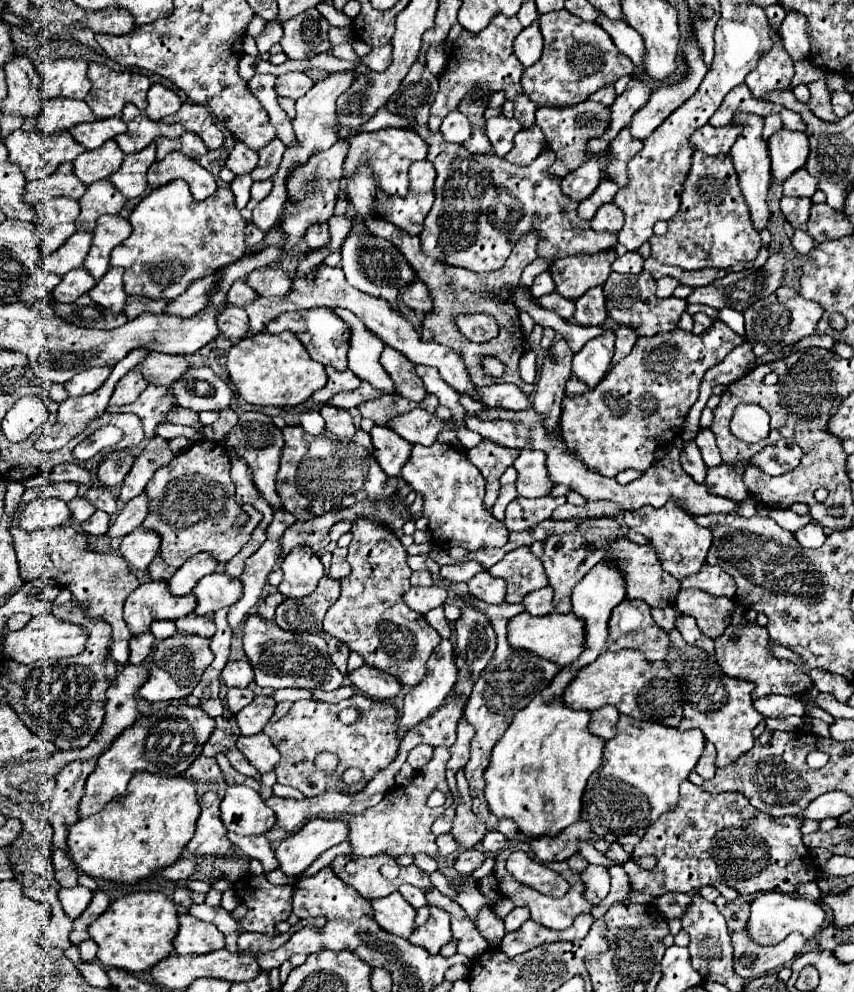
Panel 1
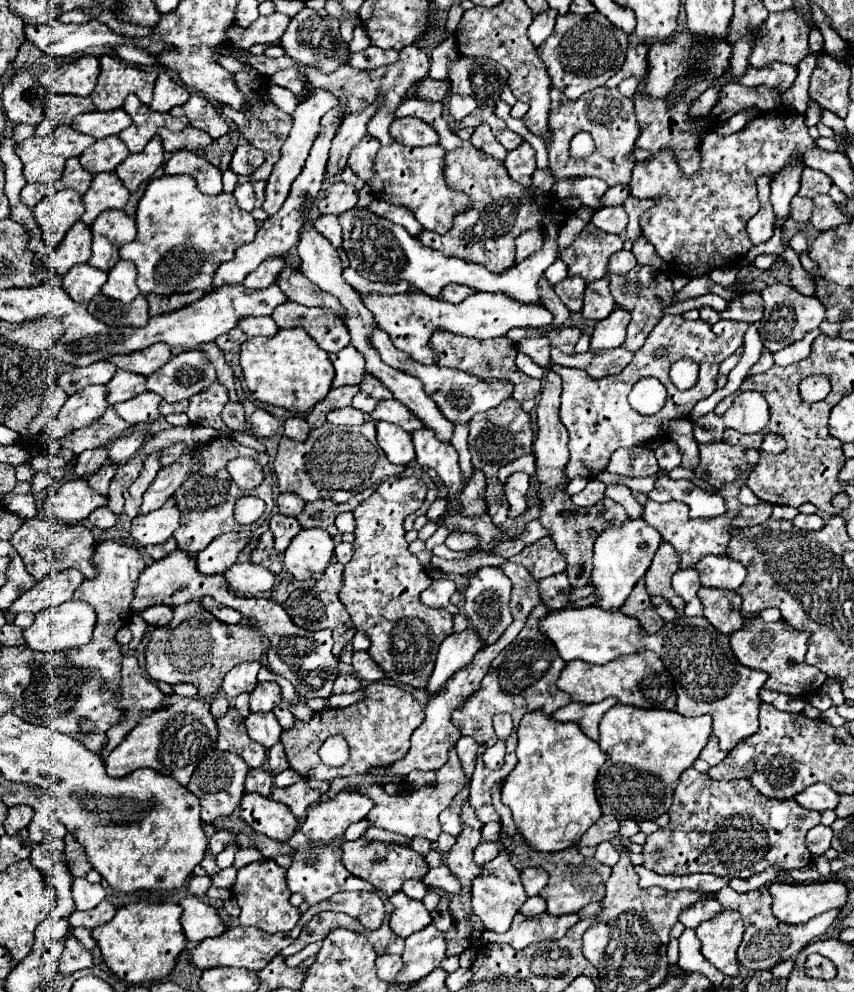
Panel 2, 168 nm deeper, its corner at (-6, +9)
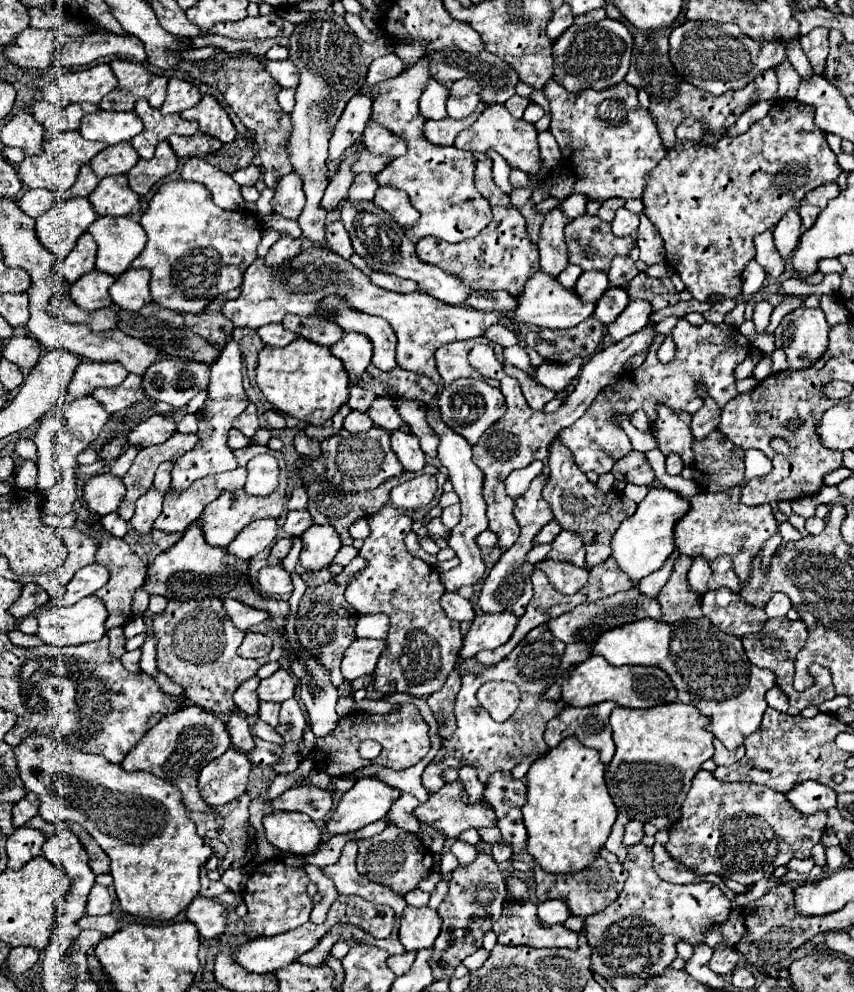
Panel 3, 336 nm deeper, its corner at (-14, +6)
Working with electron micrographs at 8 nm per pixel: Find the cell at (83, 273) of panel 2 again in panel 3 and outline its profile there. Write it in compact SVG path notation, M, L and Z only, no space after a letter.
M90 271L88 275L82 275L76 283L72 283L70 297L72 301L86 309L86 311L96 311L112 305L112 299L108 295L110 285L116 281L114 275L100 273L100 271Z

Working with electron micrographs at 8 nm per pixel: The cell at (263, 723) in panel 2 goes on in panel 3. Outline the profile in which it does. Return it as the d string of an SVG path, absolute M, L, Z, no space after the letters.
M262 701L258 715L260 715L260 719L266 721L270 727L276 727L276 725L278 725L278 711L280 711L280 705L276 705L276 703L264 703L264 701Z

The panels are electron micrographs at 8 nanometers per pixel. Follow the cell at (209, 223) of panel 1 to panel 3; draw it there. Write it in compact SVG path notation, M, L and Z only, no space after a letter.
M192 181L162 183L140 217L148 235L144 251L132 267L150 269L152 301L172 311L200 313L216 295L236 289L244 271L256 259L260 221L248 211L224 211L214 205L210 191Z

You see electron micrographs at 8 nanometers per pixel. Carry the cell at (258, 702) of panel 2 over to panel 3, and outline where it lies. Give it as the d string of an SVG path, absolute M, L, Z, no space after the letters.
M278 669L272 677L262 679L262 683L258 687L258 697L260 697L260 701L284 703L294 697L294 689L296 689L294 677L288 671Z

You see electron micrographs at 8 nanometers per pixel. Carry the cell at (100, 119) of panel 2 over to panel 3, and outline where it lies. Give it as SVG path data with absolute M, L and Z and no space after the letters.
M98 111L94 115L84 115L80 123L80 135L84 139L104 141L108 145L130 141L140 131L142 131L142 121L138 119L138 115L134 115L134 111L130 113Z

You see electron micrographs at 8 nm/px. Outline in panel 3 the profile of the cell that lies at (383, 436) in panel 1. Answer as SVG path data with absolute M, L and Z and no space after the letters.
M394 431L390 435L390 443L392 443L392 451L398 455L406 471L420 471L426 465L426 455L422 453L416 435Z

